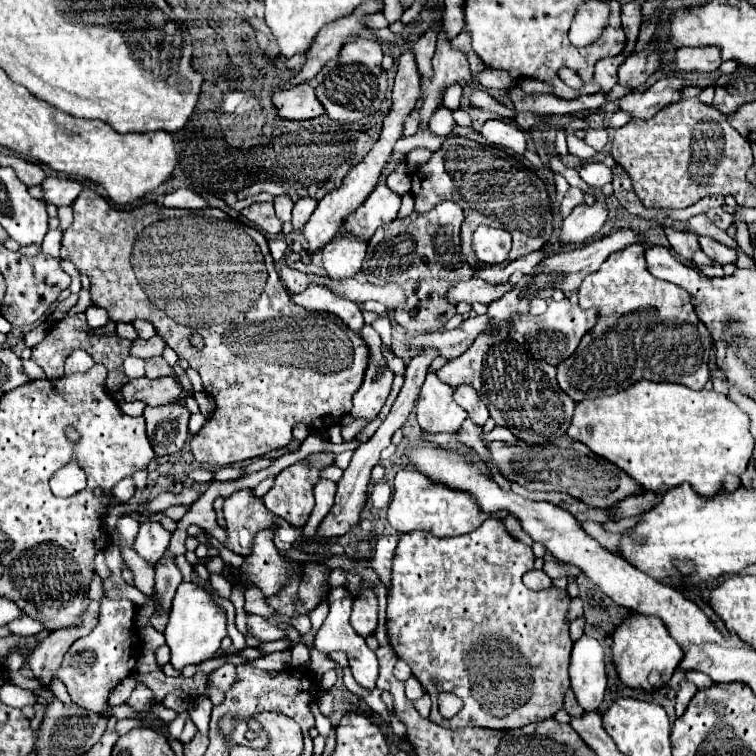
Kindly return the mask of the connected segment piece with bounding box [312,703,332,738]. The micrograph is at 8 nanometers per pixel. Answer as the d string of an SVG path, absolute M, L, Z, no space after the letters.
M313 703L312 705L312 713L315 717L315 726L318 730L319 735L324 736L325 738L328 738L330 732L331 732L331 722L322 715L320 710L318 709L318 704Z

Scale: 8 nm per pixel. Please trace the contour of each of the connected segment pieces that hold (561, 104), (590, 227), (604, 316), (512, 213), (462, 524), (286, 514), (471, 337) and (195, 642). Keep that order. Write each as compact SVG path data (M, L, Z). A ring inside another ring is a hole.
M520 88L510 90L510 98L518 112L538 112L538 114L573 114L579 111L592 111L606 103L607 92L599 91L599 97L580 96L573 100L564 100L554 94L534 94L526 96Z
M596 202L594 206L580 204L572 210L572 214L562 222L562 232L560 232L560 244L584 244L592 236L600 232L608 216L608 210L602 202Z
M632 244L630 248L622 248L622 252L610 254L606 262L584 278L578 288L578 298L582 308L598 308L598 324L586 336L582 336L576 352L558 366L558 384L560 388L574 400L580 402L584 398L610 396L620 390L630 388L638 380L650 382L678 382L692 390L702 390L708 382L708 356L710 356L710 332L704 328L700 318L696 316L690 296L684 288L676 284L658 280L646 270L644 246Z
M450 134L444 138L442 148L412 174L412 198L416 202L416 212L430 212L430 208L442 200L454 200L464 210L464 234L460 234L462 256L474 270L484 268L484 264L478 264L472 250L472 232L478 224L504 228L512 234L508 260L498 268L540 250L552 236L552 212L546 186L522 158L524 156L512 150L478 144L470 138Z
M400 470L394 478L394 494L388 508L388 522L398 532L424 530L438 538L462 536L474 532L490 514L484 514L470 496L454 492L442 484L432 484L416 470Z
M314 454L314 456L310 456L312 458L312 466L308 466L306 462L296 462L296 464L292 464L292 466L288 466L286 470L282 470L278 476L276 476L276 482L274 482L274 486L266 492L266 496L262 498L262 502L266 504L266 508L270 510L270 512L274 512L274 514L278 514L280 518L284 518L286 522L290 522L292 526L304 526L306 524L306 520L308 520L308 516L310 516L310 512L312 512L312 508L314 508L314 494L312 494L312 488L314 488L314 484L318 482L318 472L322 470L322 468L326 468L326 466L330 466L332 464L332 460L334 460L334 454Z
M486 316L468 318L450 332L430 332L430 334L412 336L408 342L408 348L412 350L434 348L446 360L458 358L476 340L476 336L482 334L486 328L490 328L490 322Z
M182 582L176 590L164 636L166 636L168 648L172 650L170 664L176 670L182 670L188 664L200 664L212 658L220 648L222 638L226 636L226 612L214 604L214 600L204 588L192 582Z

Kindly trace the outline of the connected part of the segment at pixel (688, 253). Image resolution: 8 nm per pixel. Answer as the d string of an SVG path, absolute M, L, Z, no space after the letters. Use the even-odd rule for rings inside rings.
M664 228L664 230L666 230L666 236L668 236L668 242L670 242L672 250L682 260L692 262L692 256L700 250L698 236L694 232L678 232L678 230L672 230L672 228Z

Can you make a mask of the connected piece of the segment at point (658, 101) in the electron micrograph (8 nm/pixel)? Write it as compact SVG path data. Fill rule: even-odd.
M664 78L652 84L646 92L628 92L620 98L620 110L630 114L634 120L652 118L662 106L680 100L680 88L688 82L684 78Z

